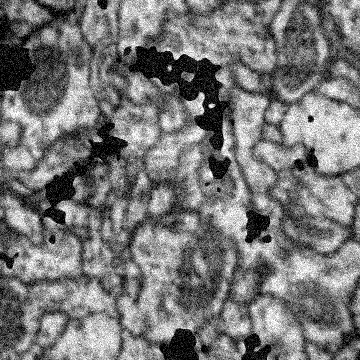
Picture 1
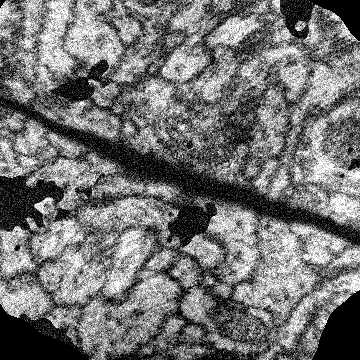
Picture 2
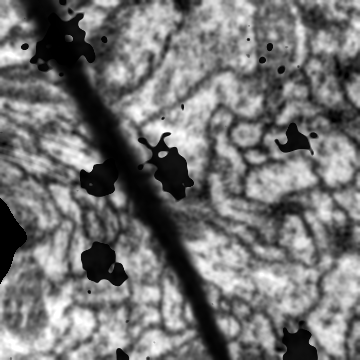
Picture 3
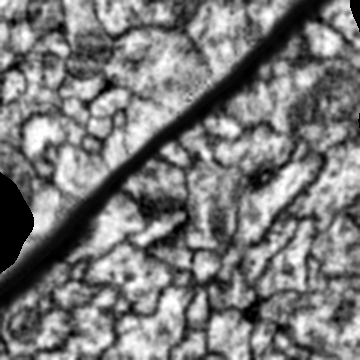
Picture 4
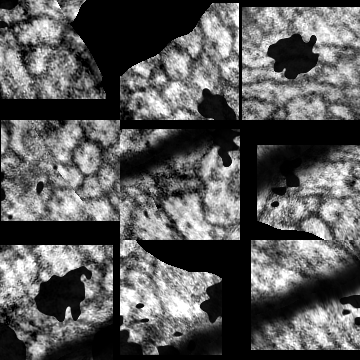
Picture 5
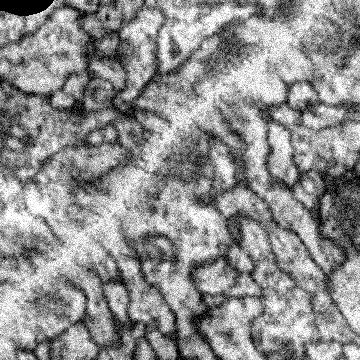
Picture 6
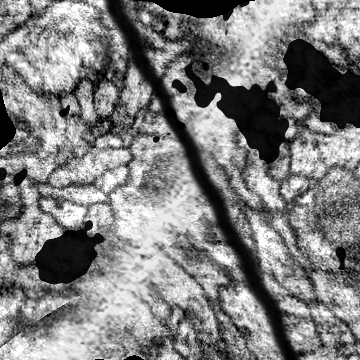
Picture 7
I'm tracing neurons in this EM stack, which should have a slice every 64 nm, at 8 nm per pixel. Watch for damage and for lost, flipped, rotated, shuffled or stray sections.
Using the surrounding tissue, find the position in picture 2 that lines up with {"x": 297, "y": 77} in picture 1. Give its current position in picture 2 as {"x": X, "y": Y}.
{"x": 206, "y": 311}

